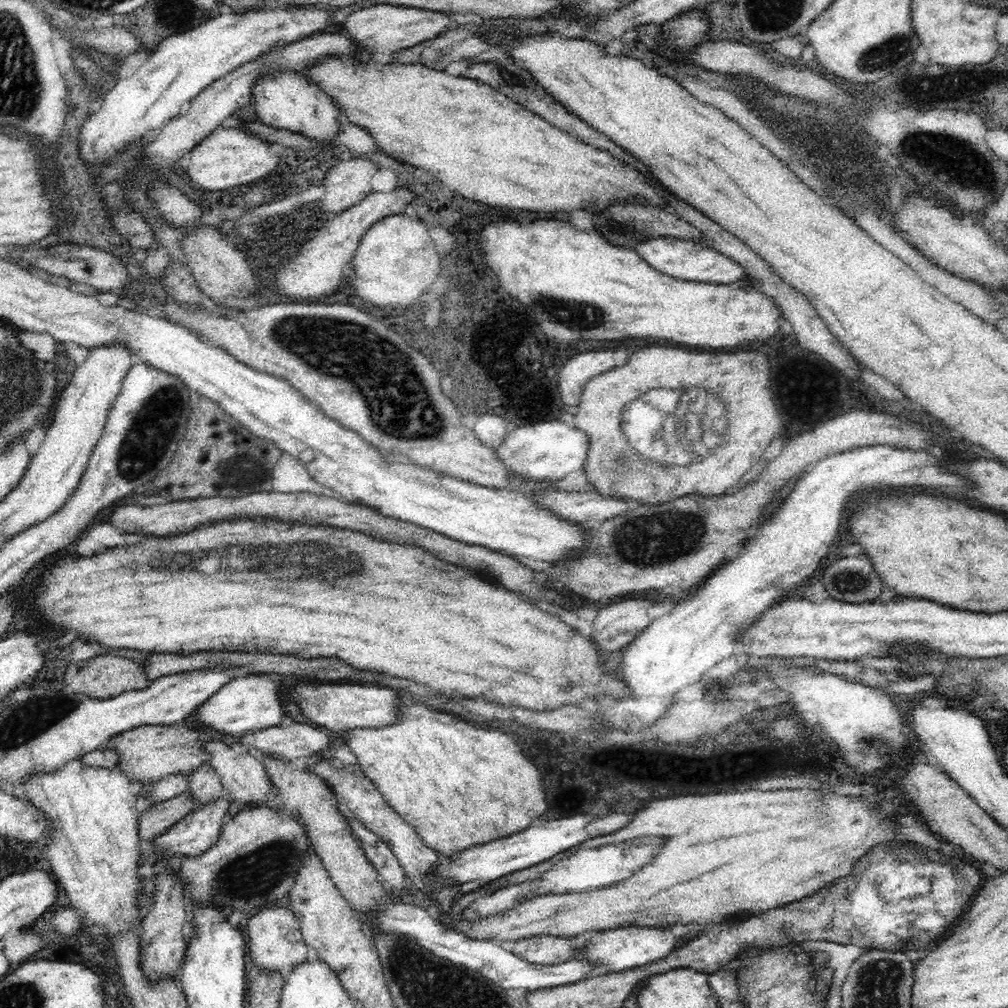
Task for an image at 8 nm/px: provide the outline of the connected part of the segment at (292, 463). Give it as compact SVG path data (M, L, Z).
M282 452L277 465L273 468L271 491L311 492L320 496L338 497L332 489L328 489L320 482L310 477L304 463L296 460L292 455Z

